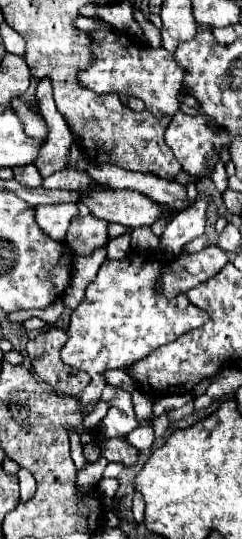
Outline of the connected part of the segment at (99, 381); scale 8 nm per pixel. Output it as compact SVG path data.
M132 249L126 259L106 259L96 279L86 287L84 301L72 311L68 341L62 349L62 361L74 369L86 371L92 381L82 391L82 405L100 401L106 383L104 373L110 369L128 369L146 359L154 349L176 341L190 329L202 327L208 317L204 309L196 309L188 297L162 297L156 291L158 277L166 263L150 259L146 253Z

